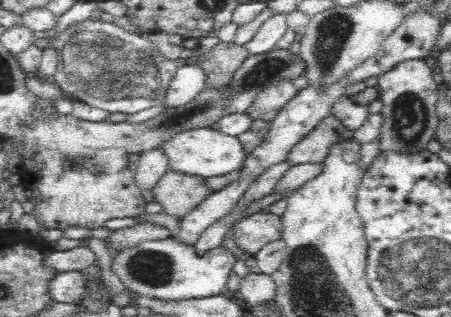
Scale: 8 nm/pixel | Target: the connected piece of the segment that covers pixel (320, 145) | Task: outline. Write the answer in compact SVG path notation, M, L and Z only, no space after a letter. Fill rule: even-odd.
M328 115L288 150L283 161L290 166L321 163L329 145L352 135L333 115Z

